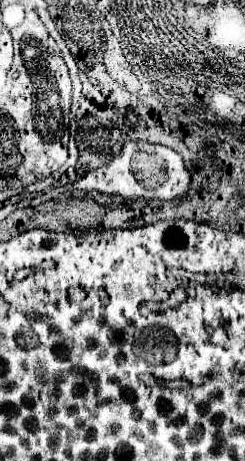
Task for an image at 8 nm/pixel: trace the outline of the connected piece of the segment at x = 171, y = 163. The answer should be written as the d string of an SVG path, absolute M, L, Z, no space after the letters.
M127 142L119 156L115 156L105 166L87 172L73 188L81 191L93 190L99 194L121 196L121 198L139 198L139 200L175 200L189 192L191 172L185 168L183 158L167 146L149 144L149 142Z

